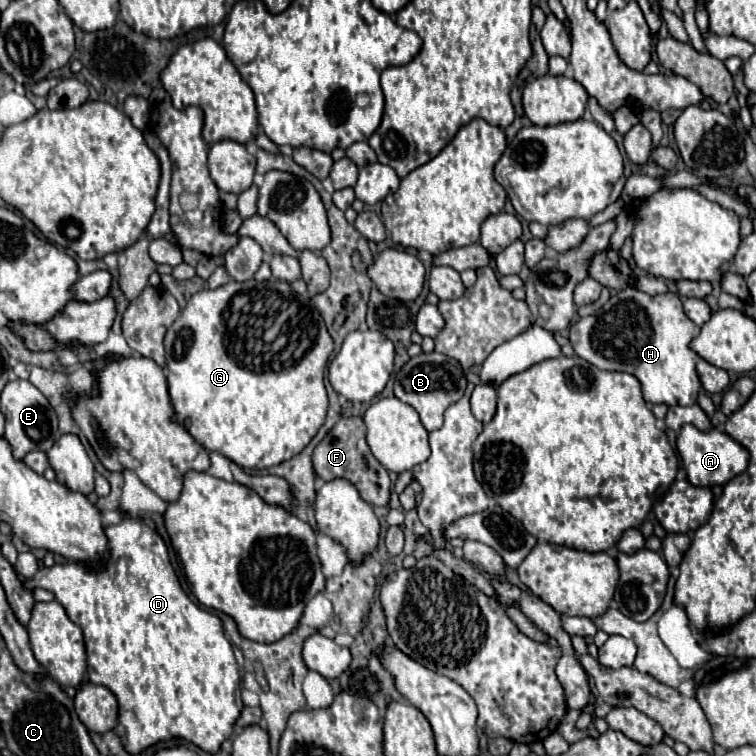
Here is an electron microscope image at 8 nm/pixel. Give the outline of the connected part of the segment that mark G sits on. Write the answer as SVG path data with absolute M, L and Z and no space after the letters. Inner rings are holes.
M248 280L248 282L228 282L222 288L216 290L202 290L196 292L186 308L180 312L180 316L174 320L174 324L168 328L166 338L164 338L164 346L166 346L166 358L168 358L168 392L172 398L172 406L176 412L176 420L180 424L184 424L188 428L188 432L208 450L208 452L218 452L224 458L236 462L242 468L248 470L256 470L256 468L270 468L276 466L284 460L294 458L298 452L302 452L302 448L306 448L306 444L316 436L318 428L324 424L326 418L326 410L328 410L328 396L326 396L326 388L324 388L324 370L328 364L328 358L334 350L334 340L330 338L330 334L326 332L326 324L320 316L320 312L314 308L314 304L310 300L304 300L302 296L298 296L288 282L284 280L266 280L266 282L256 282L256 280ZM242 294L242 312L234 312L232 310L232 300Z

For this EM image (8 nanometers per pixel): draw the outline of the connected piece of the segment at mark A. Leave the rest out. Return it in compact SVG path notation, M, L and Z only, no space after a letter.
M692 424L682 426L682 430L676 438L676 448L682 458L688 480L694 486L726 484L728 480L732 480L734 476L744 472L748 466L748 460L750 460L748 450L742 444L738 444L736 440L732 440L726 432L720 432L716 428L712 428L710 432L702 432L702 430L694 428Z

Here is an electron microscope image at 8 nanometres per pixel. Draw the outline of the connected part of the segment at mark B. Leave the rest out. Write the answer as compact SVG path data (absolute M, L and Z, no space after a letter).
M438 352L420 354L410 358L396 374L394 374L394 396L410 406L420 414L420 420L428 432L438 430L444 424L444 410L458 402L466 388L466 376L456 360L442 356Z

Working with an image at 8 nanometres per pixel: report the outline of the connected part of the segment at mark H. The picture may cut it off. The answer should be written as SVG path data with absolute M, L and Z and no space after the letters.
M634 286L614 292L600 312L580 318L570 328L574 352L600 370L628 372L642 384L644 400L650 404L690 406L696 404L702 390L696 374L700 356L690 348L700 328L684 314L682 300L672 294L650 296Z

